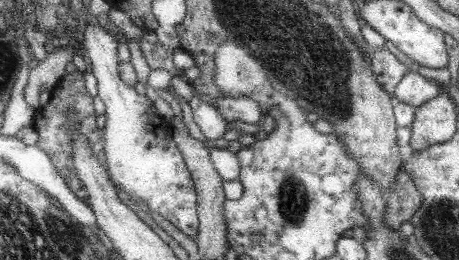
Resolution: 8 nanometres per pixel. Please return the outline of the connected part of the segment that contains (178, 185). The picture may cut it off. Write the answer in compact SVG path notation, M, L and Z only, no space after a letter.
M90 21L84 25L83 41L78 46L84 49L87 67L96 79L97 97L104 103L106 122L102 129L105 162L113 185L129 195L135 206L138 199L151 211L159 213L181 231L193 239L199 229L199 198L195 192L195 182L191 171L183 161L173 137L155 135L159 123L153 111L151 100L137 95L132 87L125 85L118 74L117 44L119 40L106 29Z

